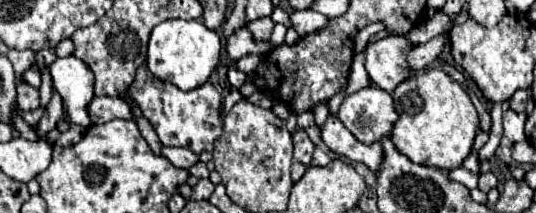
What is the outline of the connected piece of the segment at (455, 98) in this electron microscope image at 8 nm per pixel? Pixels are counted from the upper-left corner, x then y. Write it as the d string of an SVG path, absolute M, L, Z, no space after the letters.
M426 69L402 81L394 91L394 107L400 115L392 129L392 143L412 163L452 171L462 165L478 133L478 113L468 93L442 69Z

